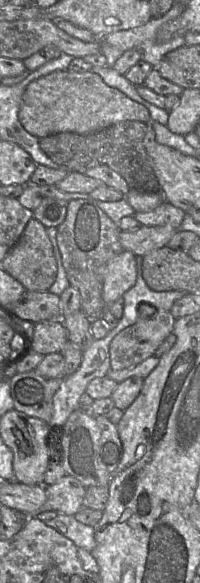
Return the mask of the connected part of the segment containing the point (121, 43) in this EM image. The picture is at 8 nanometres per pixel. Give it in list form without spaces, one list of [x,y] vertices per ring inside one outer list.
[[[152,17],[146,24],[128,30],[116,31],[104,36],[94,35],[100,40],[100,52],[106,58],[106,66],[112,67],[119,57],[129,49],[141,52],[142,60],[157,69],[160,46],[157,32],[162,26],[162,17]]]

